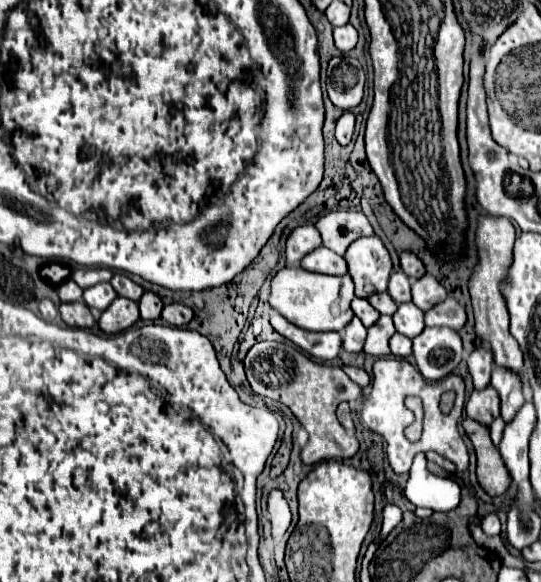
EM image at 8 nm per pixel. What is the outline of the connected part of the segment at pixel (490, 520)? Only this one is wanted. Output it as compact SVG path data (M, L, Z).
M495 514L485 516L481 528L483 528L483 532L485 532L487 536L497 536L497 534L499 534L499 520L497 520L497 516L495 516Z

